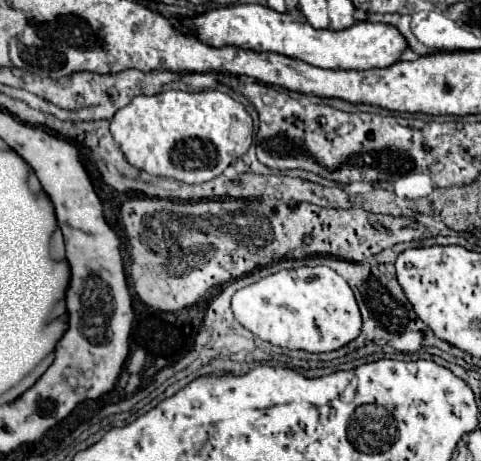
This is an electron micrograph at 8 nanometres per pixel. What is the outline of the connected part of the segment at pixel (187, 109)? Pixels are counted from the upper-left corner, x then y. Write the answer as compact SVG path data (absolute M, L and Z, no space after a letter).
M167 90L157 96L135 96L127 106L119 108L111 120L111 134L131 166L145 170L147 174L167 176L187 184L201 184L219 176L231 162L249 150L253 142L253 120L241 102L219 90Z

